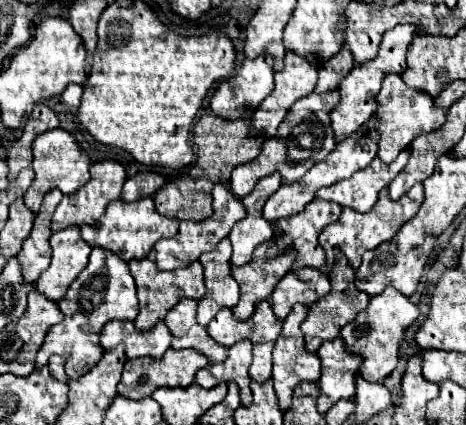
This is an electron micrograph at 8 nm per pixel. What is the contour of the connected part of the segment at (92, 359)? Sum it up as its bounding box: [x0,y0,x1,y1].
[36,249,138,379]

